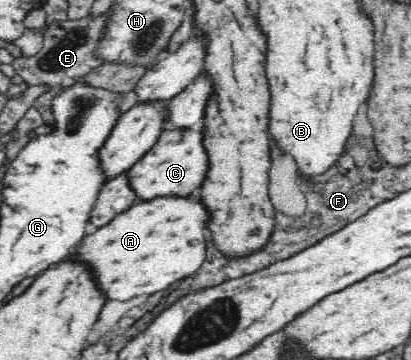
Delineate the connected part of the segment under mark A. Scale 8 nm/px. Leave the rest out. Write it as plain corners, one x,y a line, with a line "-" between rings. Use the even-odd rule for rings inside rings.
186,196
148,200
116,215
94,233
85,234
68,259
91,270
105,300
128,302
136,296
150,297
202,266
207,251
202,230
206,220
208,214
200,200
190,201

